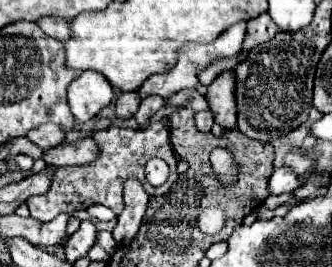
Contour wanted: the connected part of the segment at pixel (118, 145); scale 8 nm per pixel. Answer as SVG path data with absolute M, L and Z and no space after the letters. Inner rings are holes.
M153 121L145 131L109 127L109 129L103 129L103 131L95 131L93 137L97 139L97 145L101 149L97 161L93 161L89 165L83 165L83 167L61 167L61 169L57 169L55 181L51 183L51 189L45 195L29 197L25 201L29 211L31 211L31 217L45 223L45 221L51 221L53 217L57 217L59 213L73 215L75 211L83 211L91 205L105 205L105 207L113 209L119 215L123 211L123 183L129 177L137 177L143 183L143 187L149 195L167 193L179 177L177 157L171 149L169 133L167 133L167 129L163 127L161 121ZM153 157L161 157L171 169L171 175L169 175L167 183L163 183L161 187L153 187L145 179L145 165Z

